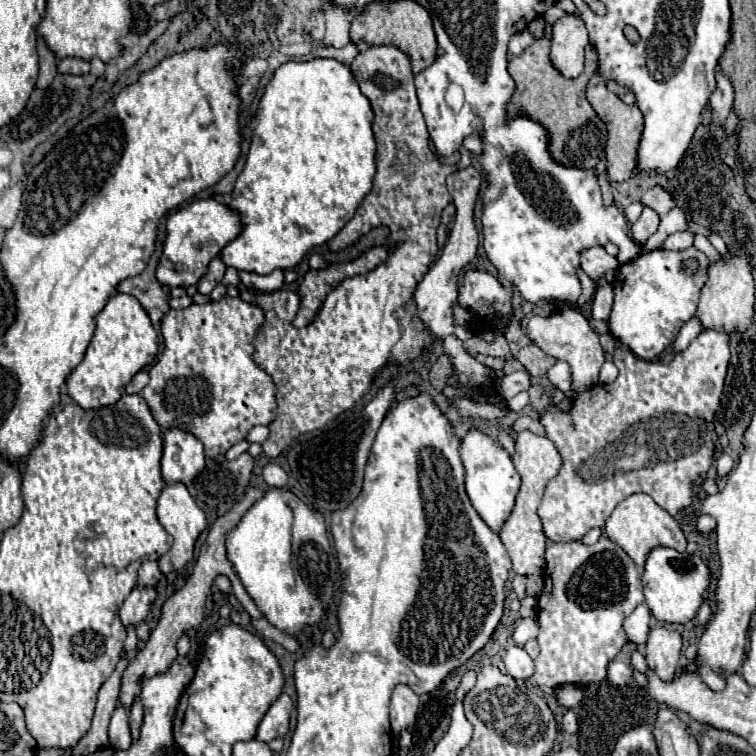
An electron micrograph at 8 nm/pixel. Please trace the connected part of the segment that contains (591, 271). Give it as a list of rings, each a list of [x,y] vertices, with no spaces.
[[[603,247],[595,249],[585,249],[581,253],[581,269],[593,279],[599,281],[609,269],[617,267],[617,259],[611,257]]]

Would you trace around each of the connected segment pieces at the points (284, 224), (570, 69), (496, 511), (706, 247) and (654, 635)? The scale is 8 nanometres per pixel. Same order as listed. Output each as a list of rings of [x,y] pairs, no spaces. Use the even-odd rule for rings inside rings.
[[[335,59],[289,61],[281,65],[261,97],[245,169],[235,183],[233,201],[229,203],[243,217],[243,233],[223,249],[221,259],[225,265],[269,275],[275,269],[295,267],[309,249],[333,239],[371,191],[375,175],[373,155],[377,149],[371,125],[371,103],[361,93],[347,65]]]
[[[567,13],[553,25],[553,33],[551,61],[563,77],[573,79],[583,71],[583,49],[589,43],[585,23],[575,13]]]
[[[469,431],[461,441],[461,459],[465,465],[465,489],[471,499],[471,505],[475,507],[479,517],[489,525],[489,529],[499,533],[513,511],[515,495],[521,483],[509,453],[501,445],[495,445],[489,435],[481,431]]]
[[[695,235],[695,247],[697,247],[699,251],[703,251],[703,253],[713,261],[713,263],[721,261],[719,251],[709,243],[709,239],[707,239],[707,237],[703,237],[703,235]]]
[[[667,627],[651,629],[645,659],[649,669],[661,681],[673,681],[677,677],[679,657],[681,657],[681,635]]]

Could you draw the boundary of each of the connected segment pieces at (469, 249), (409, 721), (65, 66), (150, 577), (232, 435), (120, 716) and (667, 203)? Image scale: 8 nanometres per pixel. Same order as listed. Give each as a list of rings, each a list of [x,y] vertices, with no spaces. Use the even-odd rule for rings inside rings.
[[[473,167],[461,169],[455,175],[447,177],[447,187],[449,187],[449,191],[453,195],[453,203],[457,207],[457,219],[455,219],[451,235],[449,235],[449,239],[447,239],[447,243],[443,247],[443,253],[439,255],[439,259],[435,261],[435,265],[429,269],[429,273],[419,283],[419,287],[415,291],[415,301],[417,301],[417,307],[419,307],[419,317],[435,333],[435,337],[441,339],[441,337],[447,337],[447,335],[455,335],[461,341],[467,341],[467,339],[473,337],[473,331],[469,327],[455,325],[455,321],[453,321],[453,305],[459,303],[459,291],[457,289],[459,289],[461,271],[477,255],[477,243],[479,243],[479,239],[477,239],[475,221],[473,221],[473,207],[475,207],[475,201],[477,201],[477,195],[479,195],[479,187],[481,187],[481,175]],[[455,179],[465,181],[465,187],[461,187],[457,191],[453,187]]]
[[[397,685],[391,695],[391,729],[395,735],[415,723],[417,707],[419,697],[407,685]]]
[[[61,59],[57,69],[61,73],[71,73],[71,75],[85,75],[89,73],[89,63],[83,59]]]
[[[143,561],[139,567],[139,585],[155,585],[155,577],[163,577],[157,561]]]
[[[223,297],[221,301],[209,301],[205,305],[193,303],[187,309],[175,311],[171,309],[161,321],[161,335],[163,335],[163,351],[159,361],[155,361],[149,369],[151,381],[143,389],[143,399],[149,405],[153,419],[163,429],[179,427],[185,433],[195,435],[205,445],[207,457],[217,457],[227,453],[235,443],[247,437],[249,429],[255,425],[269,425],[277,415],[275,393],[277,387],[271,375],[261,369],[253,361],[255,353],[255,337],[265,323],[265,313],[241,301],[239,297]]]
[[[117,705],[111,723],[109,723],[109,743],[115,749],[127,749],[131,745],[131,733],[129,733],[129,709],[123,705]]]
[[[655,186],[647,193],[647,205],[651,209],[655,209],[659,215],[665,215],[667,209],[672,209],[675,206],[675,202],[661,186]]]

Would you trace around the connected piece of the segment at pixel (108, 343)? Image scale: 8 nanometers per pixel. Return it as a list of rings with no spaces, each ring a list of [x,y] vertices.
[[[113,295],[97,315],[97,327],[83,361],[67,377],[67,393],[83,409],[113,405],[125,393],[125,385],[133,375],[155,361],[157,351],[159,337],[143,305],[133,295]]]

